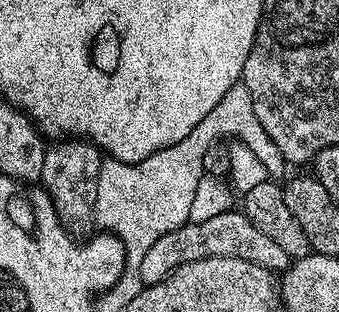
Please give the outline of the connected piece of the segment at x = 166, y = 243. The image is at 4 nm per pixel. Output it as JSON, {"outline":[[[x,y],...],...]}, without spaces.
{"outline":[[[234,210],[227,214],[219,214],[208,222],[195,222],[179,226],[179,230],[171,230],[171,234],[163,234],[147,254],[143,254],[143,262],[139,269],[142,285],[148,286],[163,282],[179,266],[187,262],[199,262],[199,258],[243,258],[247,262],[255,262],[255,266],[263,266],[274,274],[284,273],[289,267],[291,258],[287,250],[281,249],[273,239],[267,238],[255,222],[251,222],[244,211]]]}

